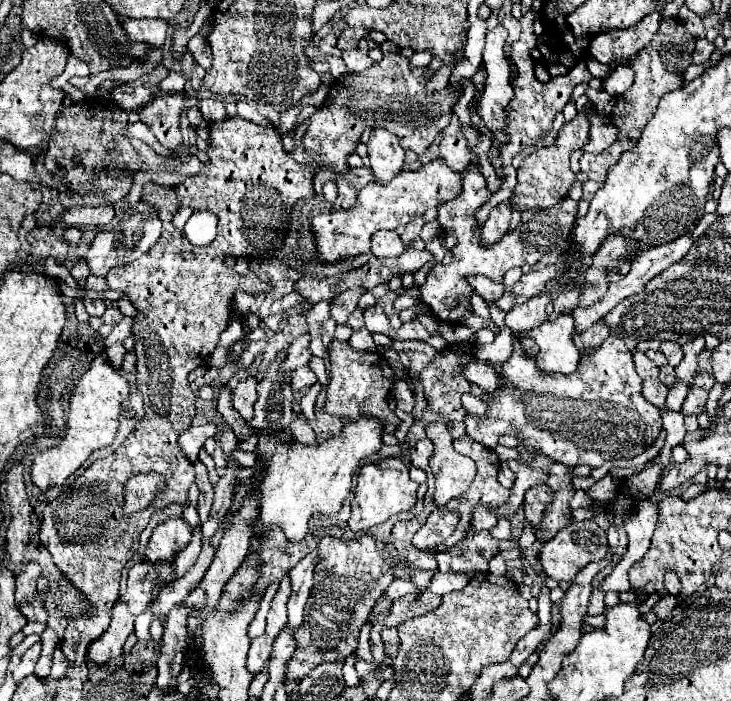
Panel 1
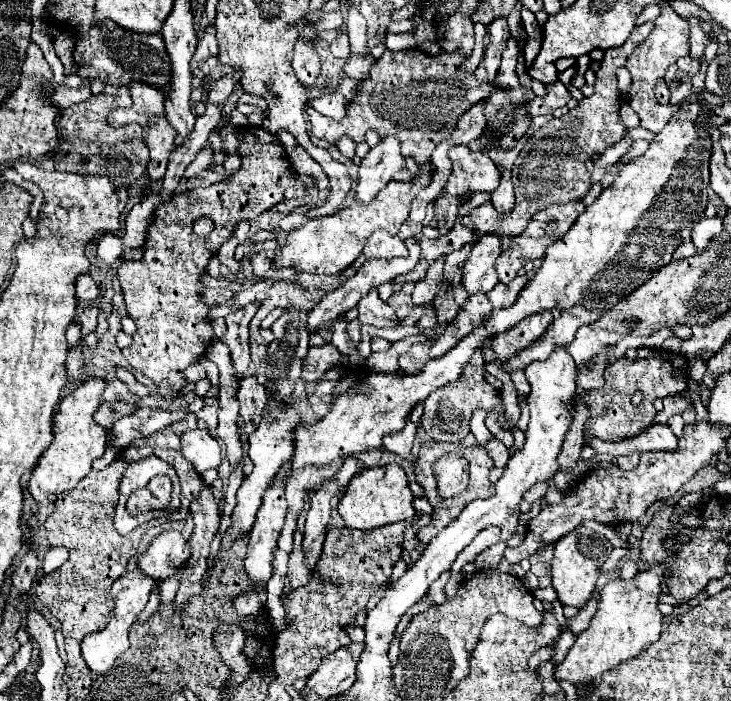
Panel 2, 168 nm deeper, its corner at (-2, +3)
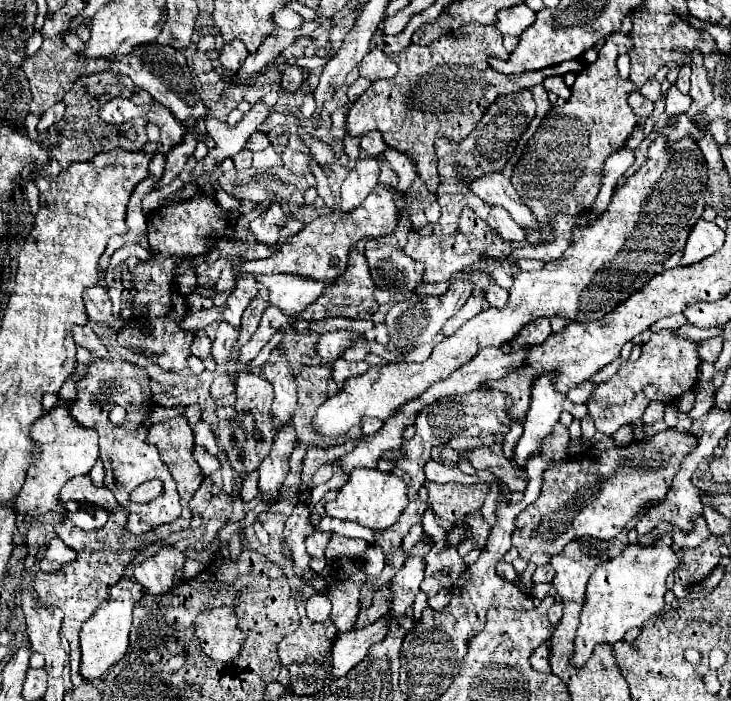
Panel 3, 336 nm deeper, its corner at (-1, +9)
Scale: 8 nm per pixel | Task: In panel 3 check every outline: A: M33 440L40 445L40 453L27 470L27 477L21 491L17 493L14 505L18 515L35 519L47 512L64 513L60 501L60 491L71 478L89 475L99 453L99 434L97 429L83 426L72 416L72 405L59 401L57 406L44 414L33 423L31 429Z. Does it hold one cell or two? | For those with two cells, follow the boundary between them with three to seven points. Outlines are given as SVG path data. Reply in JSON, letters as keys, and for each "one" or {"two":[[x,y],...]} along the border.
{"A":"one"}

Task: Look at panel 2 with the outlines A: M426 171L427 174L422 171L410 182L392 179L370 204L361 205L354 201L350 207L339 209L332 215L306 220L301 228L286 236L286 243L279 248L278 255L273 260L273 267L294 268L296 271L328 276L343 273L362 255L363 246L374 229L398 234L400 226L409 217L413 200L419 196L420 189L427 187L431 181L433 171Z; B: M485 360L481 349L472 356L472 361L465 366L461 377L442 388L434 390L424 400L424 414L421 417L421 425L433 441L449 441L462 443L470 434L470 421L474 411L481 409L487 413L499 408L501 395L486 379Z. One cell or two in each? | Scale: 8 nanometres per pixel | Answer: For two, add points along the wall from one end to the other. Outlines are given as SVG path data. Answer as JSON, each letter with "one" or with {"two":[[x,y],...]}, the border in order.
{"A":"one","B":"one"}

